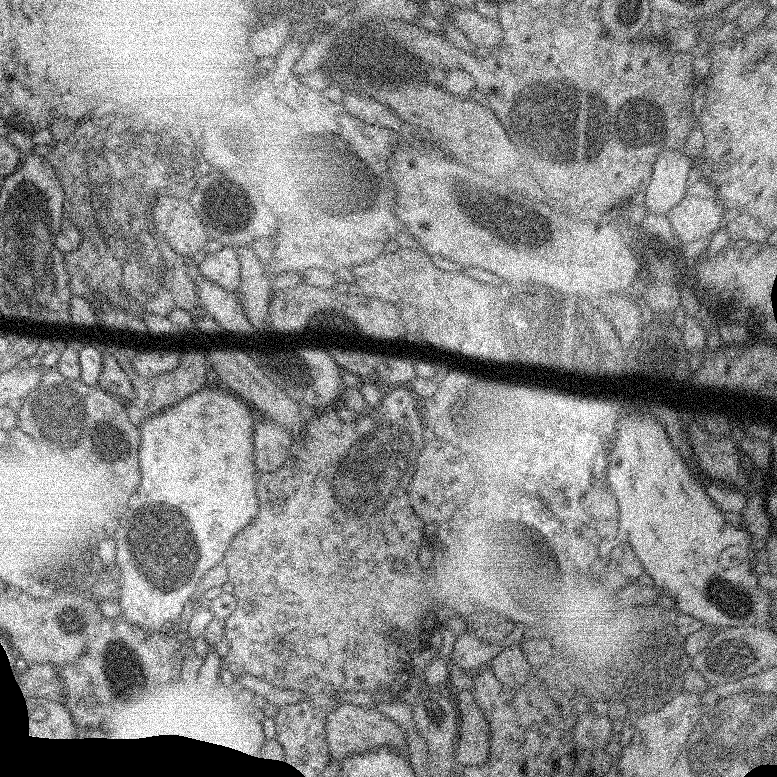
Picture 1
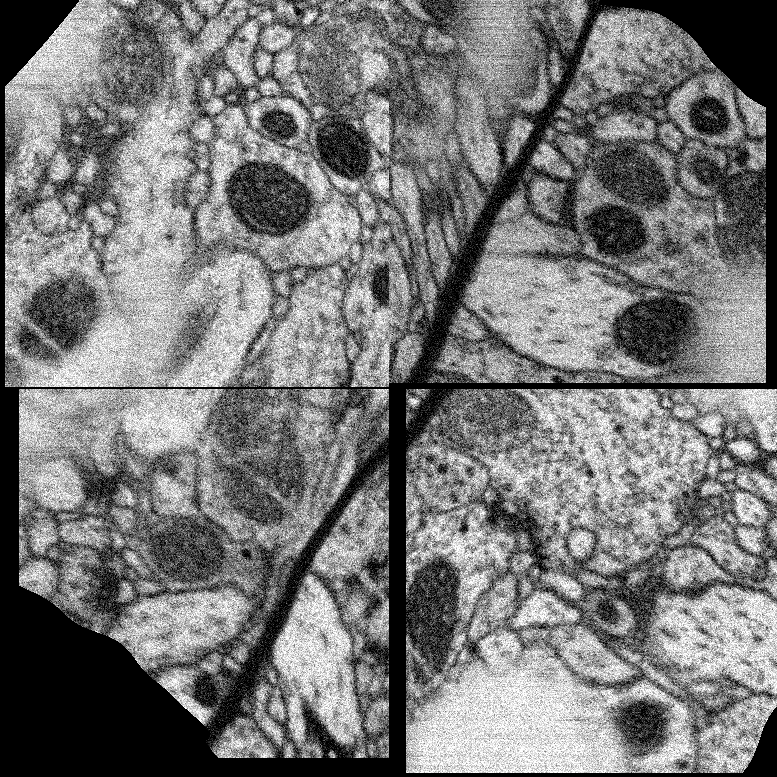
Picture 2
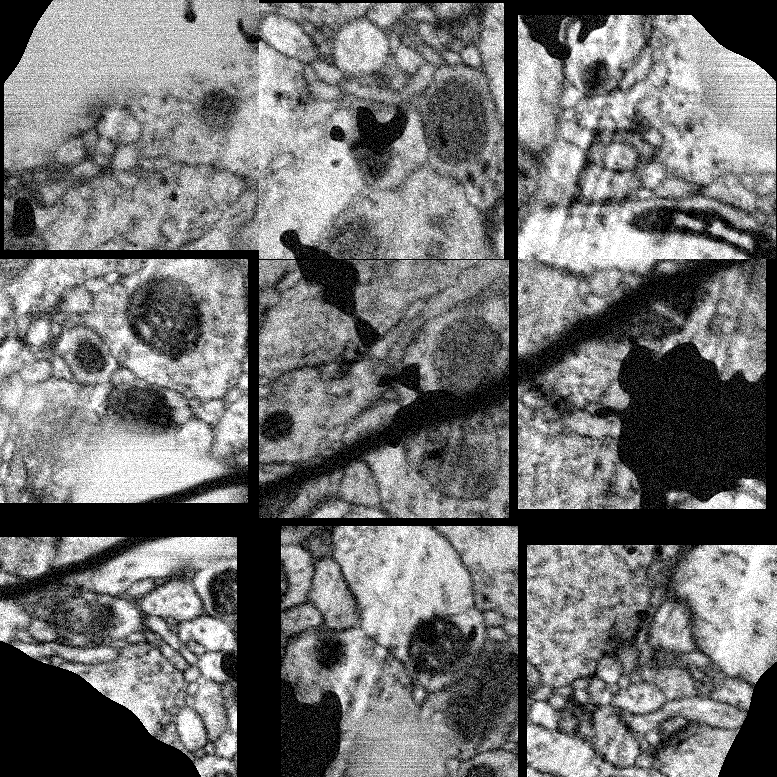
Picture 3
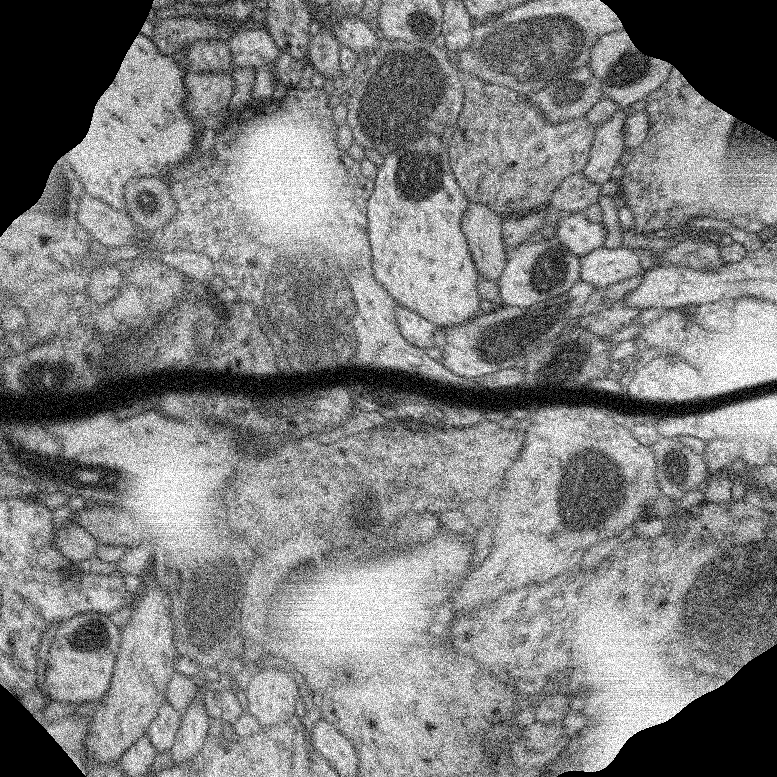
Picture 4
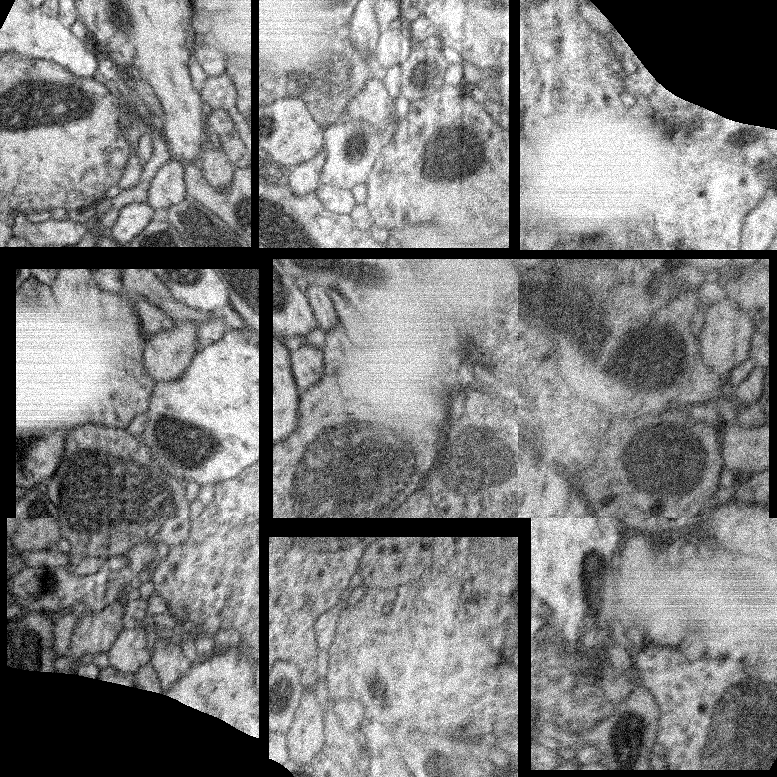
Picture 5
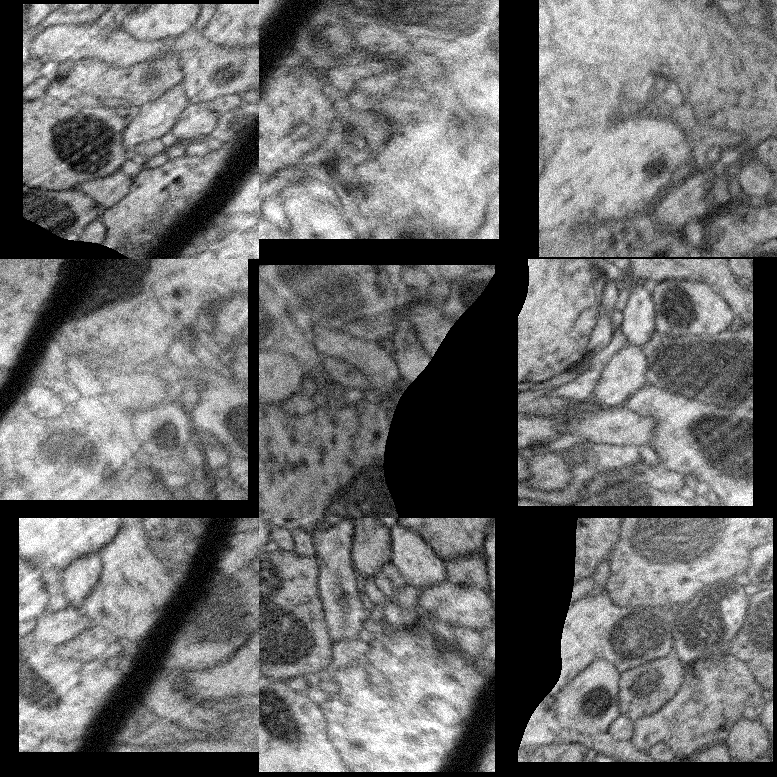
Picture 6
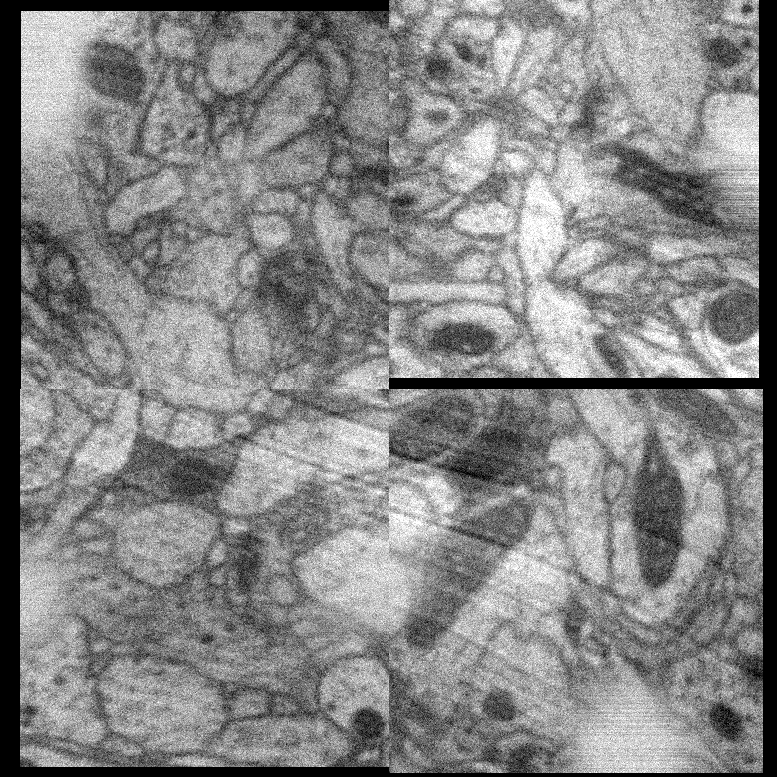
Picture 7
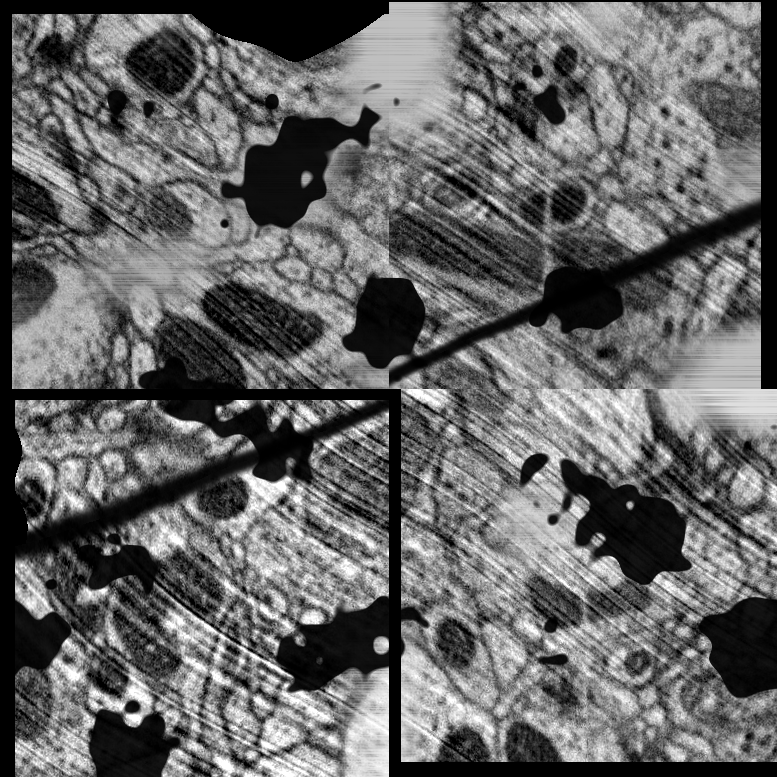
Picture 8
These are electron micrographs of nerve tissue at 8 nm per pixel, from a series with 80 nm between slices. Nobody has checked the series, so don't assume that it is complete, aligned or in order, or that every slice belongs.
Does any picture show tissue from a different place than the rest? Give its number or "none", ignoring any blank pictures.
7

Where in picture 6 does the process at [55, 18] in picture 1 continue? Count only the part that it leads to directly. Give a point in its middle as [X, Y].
[54, 147]

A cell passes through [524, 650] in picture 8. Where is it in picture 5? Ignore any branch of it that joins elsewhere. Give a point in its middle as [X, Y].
[304, 738]

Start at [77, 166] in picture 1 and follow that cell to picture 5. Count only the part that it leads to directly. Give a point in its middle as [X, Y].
[331, 77]

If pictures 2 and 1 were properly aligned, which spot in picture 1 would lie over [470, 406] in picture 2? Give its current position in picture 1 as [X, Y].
[373, 465]

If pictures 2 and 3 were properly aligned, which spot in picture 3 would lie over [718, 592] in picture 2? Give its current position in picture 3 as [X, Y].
[712, 631]

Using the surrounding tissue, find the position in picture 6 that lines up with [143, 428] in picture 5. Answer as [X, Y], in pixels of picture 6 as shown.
[768, 687]

